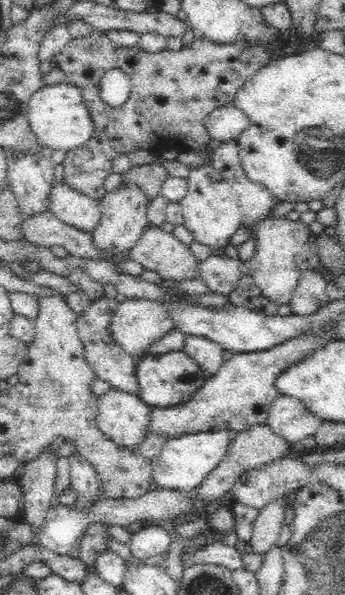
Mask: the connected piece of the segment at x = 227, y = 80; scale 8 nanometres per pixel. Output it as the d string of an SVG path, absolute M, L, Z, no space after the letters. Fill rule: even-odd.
M93 31L87 37L71 39L54 58L58 68L64 72L64 82L83 89L83 100L87 104L95 126L93 137L83 147L67 151L66 158L62 163L65 169L63 182L76 192L99 201L106 194L104 180L109 174L112 174L113 160L123 154L139 149L155 148L156 151L159 150L160 155L163 155L163 150L169 150L179 144L197 152L205 149L211 141L211 135L205 127L204 119L213 110L233 102L241 87L248 80L251 80L259 70L273 61L273 53L263 46L259 46L256 42L243 40L242 37L233 40L233 42L219 44L210 38L199 36L179 51L165 48L151 53L137 46L119 48L111 42L105 32ZM111 68L123 70L131 83L129 98L120 107L121 120L119 120L116 111L110 109L100 98L99 82L107 70L111 70Z

